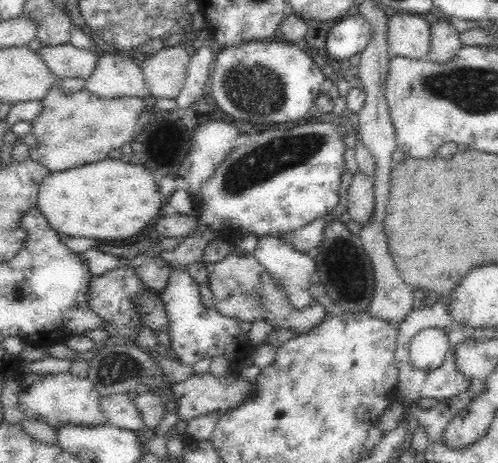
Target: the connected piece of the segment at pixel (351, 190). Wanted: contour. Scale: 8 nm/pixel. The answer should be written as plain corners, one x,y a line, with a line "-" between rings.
360,170
352,176
347,189
347,212
353,221
366,225
374,211
373,180

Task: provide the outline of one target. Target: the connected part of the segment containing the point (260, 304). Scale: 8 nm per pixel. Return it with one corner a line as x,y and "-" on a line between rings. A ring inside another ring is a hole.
231,253
216,263
204,263
207,270
207,283
214,296
215,308
218,312
234,316
238,320
266,320
273,328
294,328
297,334
308,332
326,318
326,308
319,303
314,308
314,316
298,314
288,301
284,290
268,275
263,265
254,256
244,253

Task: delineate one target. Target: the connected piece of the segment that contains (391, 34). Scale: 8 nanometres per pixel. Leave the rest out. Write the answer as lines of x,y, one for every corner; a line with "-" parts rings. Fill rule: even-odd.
404,12
389,13
386,28
388,53
391,56
405,56
422,59
430,50
430,27
424,15

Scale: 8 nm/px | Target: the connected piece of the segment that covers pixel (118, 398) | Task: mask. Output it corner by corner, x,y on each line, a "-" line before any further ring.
126,393
106,395
99,401
106,422
112,426
129,431
146,430
143,416
138,412
135,402

